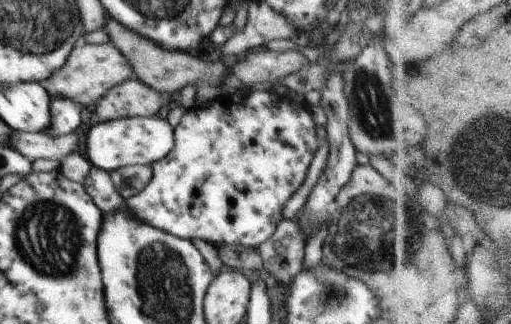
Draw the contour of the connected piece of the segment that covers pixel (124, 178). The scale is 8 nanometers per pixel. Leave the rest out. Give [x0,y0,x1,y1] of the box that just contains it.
[109,165,153,199]

